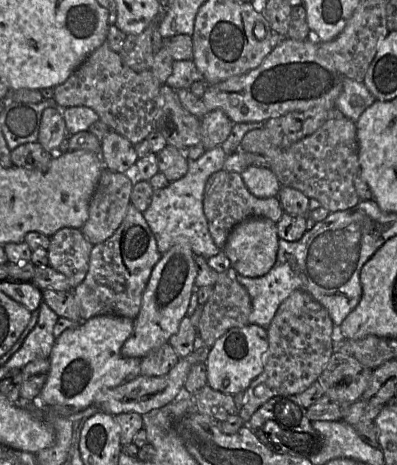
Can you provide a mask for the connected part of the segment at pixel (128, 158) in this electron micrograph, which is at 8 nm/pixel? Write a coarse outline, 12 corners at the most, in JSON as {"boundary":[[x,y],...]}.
{"boundary":[[110,130],[101,159],[113,172],[131,174],[138,156],[127,138]]}

